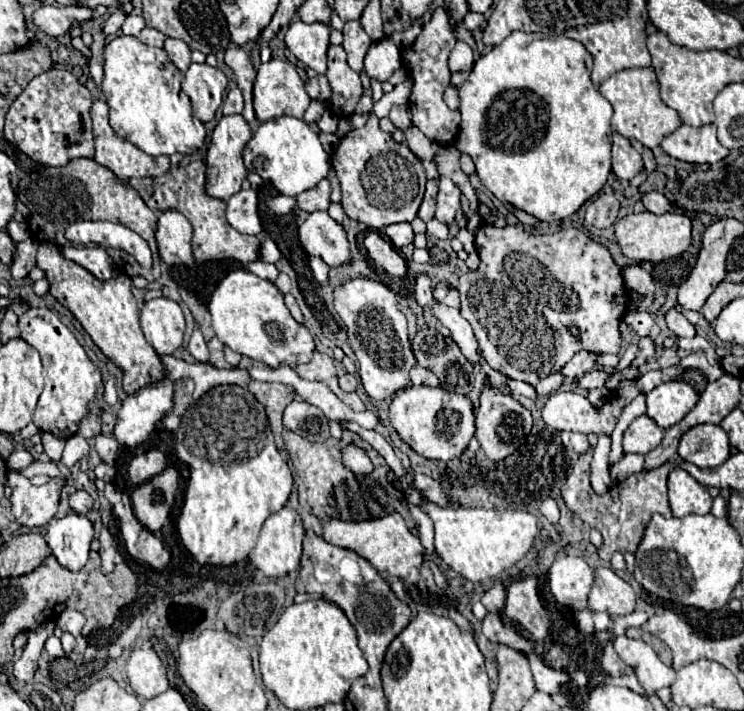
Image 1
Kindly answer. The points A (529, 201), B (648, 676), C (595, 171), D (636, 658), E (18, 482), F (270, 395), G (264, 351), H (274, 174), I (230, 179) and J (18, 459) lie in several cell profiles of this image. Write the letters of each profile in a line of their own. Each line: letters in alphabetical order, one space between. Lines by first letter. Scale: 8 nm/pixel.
A C
B D
E
F
G
H
I
J

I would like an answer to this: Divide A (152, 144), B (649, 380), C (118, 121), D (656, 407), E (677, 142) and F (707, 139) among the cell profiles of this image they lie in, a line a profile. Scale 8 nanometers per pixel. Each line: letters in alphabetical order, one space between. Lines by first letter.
A C
B
D
E F

